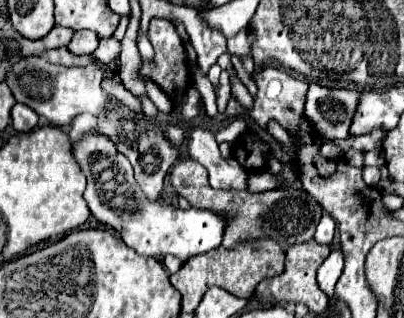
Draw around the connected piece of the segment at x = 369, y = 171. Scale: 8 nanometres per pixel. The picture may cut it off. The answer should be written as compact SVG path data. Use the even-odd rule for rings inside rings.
M369 166L363 167L363 180L367 186L375 187L380 181L381 175L377 167Z

